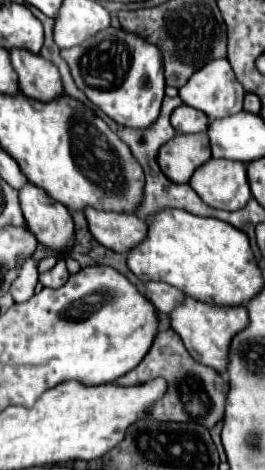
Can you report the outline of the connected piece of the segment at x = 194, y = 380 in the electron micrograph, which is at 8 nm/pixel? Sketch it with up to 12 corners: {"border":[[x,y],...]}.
{"border":[[159,331],[121,387],[163,377],[149,409],[159,421],[223,419],[225,377],[197,363],[181,337]]}

